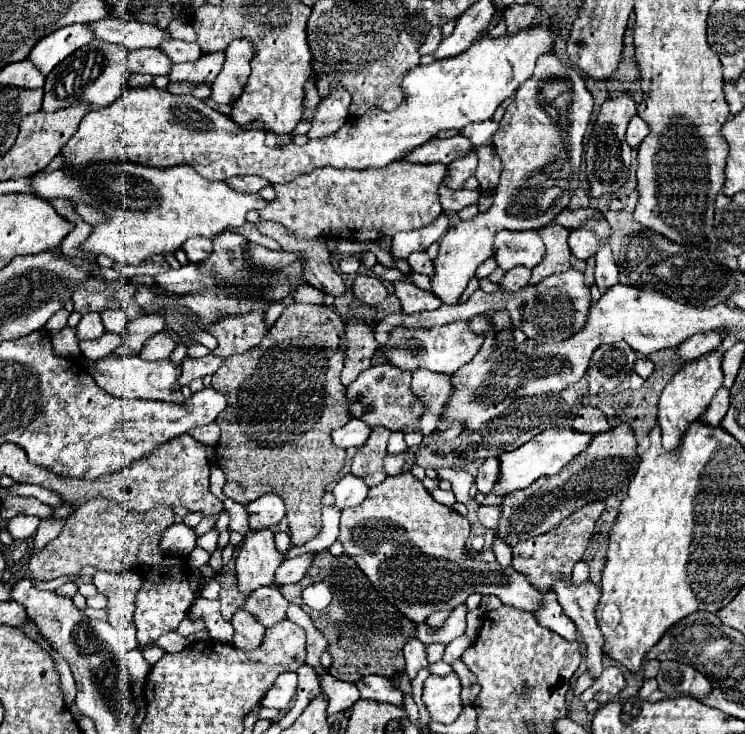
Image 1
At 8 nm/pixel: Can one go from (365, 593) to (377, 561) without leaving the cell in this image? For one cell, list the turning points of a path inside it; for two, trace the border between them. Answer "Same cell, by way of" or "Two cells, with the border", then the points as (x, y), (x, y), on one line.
Two cells, with the border (350, 557), (356, 562), (362, 573), (366, 574), (366, 577), (376, 588), (376, 591), (382, 597), (387, 598), (389, 602), (392, 602)

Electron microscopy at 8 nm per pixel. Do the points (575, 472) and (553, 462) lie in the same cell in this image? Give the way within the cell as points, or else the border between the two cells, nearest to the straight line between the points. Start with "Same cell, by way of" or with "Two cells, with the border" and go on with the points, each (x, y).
Two cells, with the border (508, 493), (527, 489), (540, 477), (561, 473), (561, 470), (568, 463), (571, 463), (577, 456), (588, 450), (588, 447), (592, 444), (593, 436)

